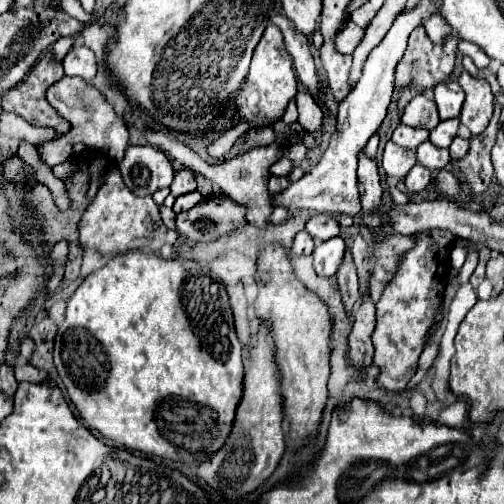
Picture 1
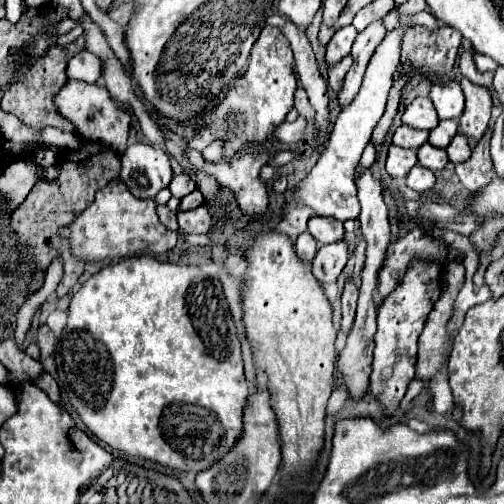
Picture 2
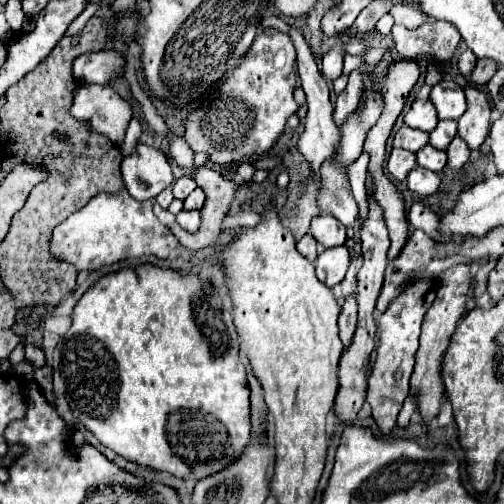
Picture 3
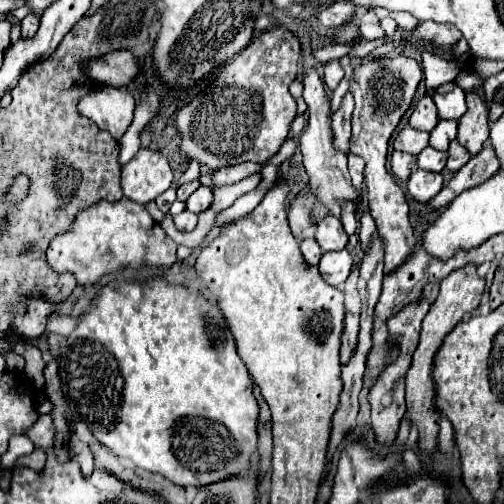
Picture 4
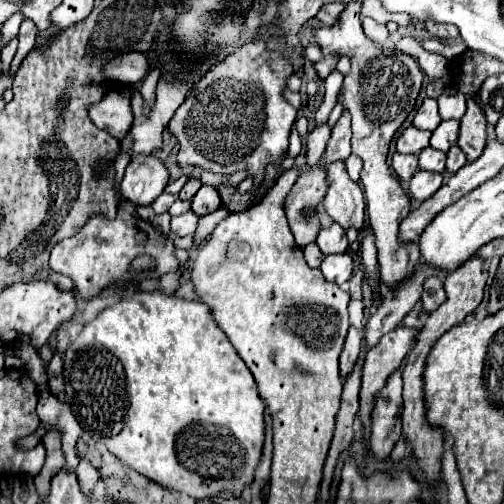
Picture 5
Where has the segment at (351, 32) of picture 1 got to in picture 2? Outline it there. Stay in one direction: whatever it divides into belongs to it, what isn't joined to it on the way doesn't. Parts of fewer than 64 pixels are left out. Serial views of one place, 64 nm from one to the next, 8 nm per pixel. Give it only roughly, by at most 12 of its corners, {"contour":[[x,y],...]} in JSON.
{"contour":[[344,26],[326,46],[326,68],[350,54],[356,32]]}

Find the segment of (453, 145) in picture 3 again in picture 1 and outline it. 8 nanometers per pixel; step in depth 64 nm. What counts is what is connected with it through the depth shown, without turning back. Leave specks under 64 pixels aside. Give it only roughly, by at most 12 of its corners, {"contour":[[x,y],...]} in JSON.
{"contour":[[456,136],[450,156],[460,160],[468,154],[468,140]]}

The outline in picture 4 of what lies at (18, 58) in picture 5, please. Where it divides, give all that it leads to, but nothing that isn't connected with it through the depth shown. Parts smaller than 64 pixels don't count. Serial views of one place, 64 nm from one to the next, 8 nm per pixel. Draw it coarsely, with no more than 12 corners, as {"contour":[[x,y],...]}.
{"contour":[[28,14],[21,21],[21,38],[31,38],[39,18]]}

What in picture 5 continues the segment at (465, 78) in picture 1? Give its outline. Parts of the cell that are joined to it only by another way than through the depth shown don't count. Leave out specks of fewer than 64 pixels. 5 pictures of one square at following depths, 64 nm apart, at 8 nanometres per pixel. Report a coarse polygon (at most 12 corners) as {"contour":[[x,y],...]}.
{"contour":[[474,98],[460,120],[458,146],[466,162],[486,146],[486,120]]}

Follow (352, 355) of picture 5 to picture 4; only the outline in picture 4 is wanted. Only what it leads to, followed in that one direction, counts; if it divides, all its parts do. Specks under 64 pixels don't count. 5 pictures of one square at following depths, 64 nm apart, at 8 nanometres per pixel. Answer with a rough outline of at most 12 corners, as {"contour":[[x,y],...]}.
{"contour":[[346,314],[340,360],[352,358],[358,344],[358,316]]}

